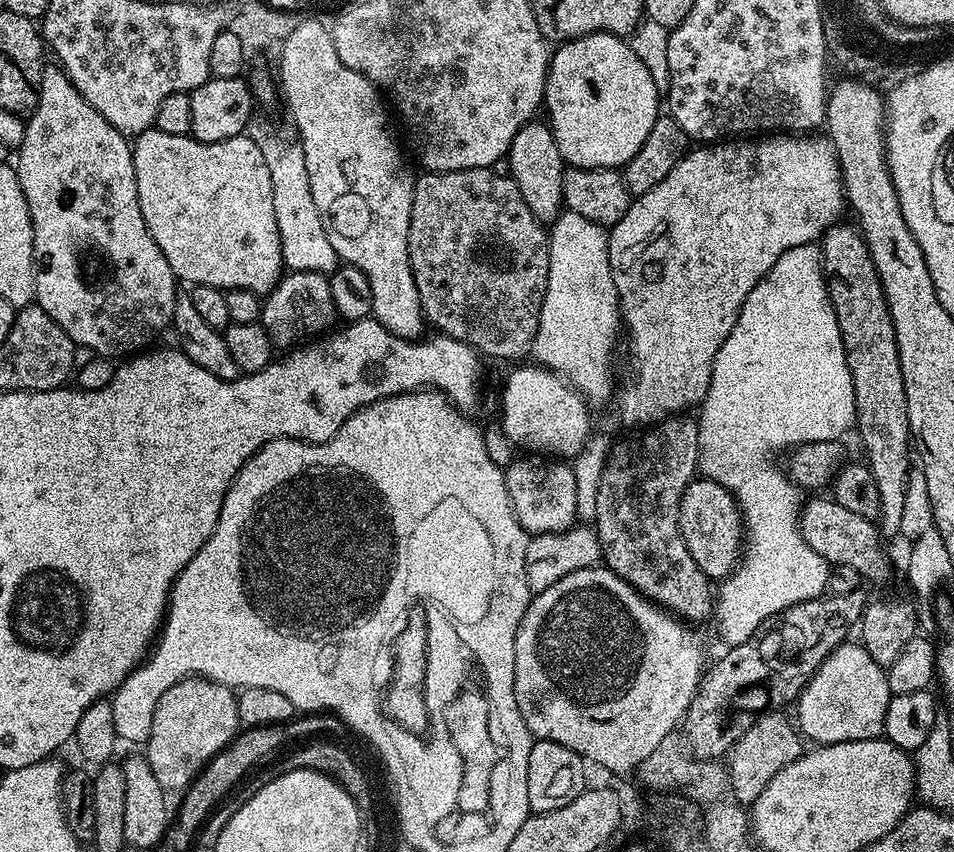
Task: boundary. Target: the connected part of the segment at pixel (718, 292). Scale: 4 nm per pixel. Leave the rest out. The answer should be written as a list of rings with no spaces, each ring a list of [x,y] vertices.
[[[768,134],[763,138],[728,138],[723,142],[708,142],[685,152],[678,166],[674,166],[674,170],[670,170],[670,174],[666,174],[666,178],[662,178],[662,182],[658,182],[654,190],[646,190],[646,194],[635,197],[629,203],[626,214],[622,214],[620,221],[613,224],[607,233],[608,265],[620,299],[622,328],[626,336],[628,332],[628,352],[632,355],[632,369],[625,374],[624,385],[621,388],[619,385],[618,395],[615,397],[621,422],[642,424],[641,426],[656,425],[673,414],[687,413],[701,404],[710,386],[714,358],[722,342],[726,342],[730,330],[734,330],[734,322],[738,322],[742,302],[746,302],[750,290],[754,290],[757,282],[768,273],[770,266],[774,266],[777,258],[786,254],[786,250],[819,241],[826,229],[843,217],[840,216],[843,212],[846,212],[846,201],[840,163],[832,141],[824,134]]]

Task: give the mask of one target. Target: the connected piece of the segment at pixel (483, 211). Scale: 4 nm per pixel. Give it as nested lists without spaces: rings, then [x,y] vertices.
[[[471,168],[470,170],[454,170],[453,172],[425,171],[420,175],[415,177],[414,202],[410,206],[408,257],[414,274],[414,282],[418,286],[420,305],[424,311],[425,321],[431,327],[433,324],[436,327],[433,329],[437,333],[466,342],[485,357],[493,356],[496,360],[516,360],[512,362],[523,361],[527,357],[524,355],[531,348],[537,347],[538,322],[542,314],[542,302],[546,298],[546,286],[548,285],[548,232],[542,227],[540,221],[534,218],[530,206],[526,206],[518,186],[512,181],[511,176],[499,177],[492,173],[490,168]]]

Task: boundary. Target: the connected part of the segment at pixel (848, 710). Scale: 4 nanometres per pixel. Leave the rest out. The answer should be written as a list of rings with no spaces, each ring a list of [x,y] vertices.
[[[845,642],[822,661],[819,670],[804,685],[794,704],[795,719],[799,731],[820,746],[851,740],[879,740],[884,734],[886,706],[892,697],[887,671],[866,654],[863,644]]]

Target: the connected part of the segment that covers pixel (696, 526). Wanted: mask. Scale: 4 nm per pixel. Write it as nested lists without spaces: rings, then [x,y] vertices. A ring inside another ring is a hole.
[[[694,478],[688,483],[680,503],[680,533],[686,542],[686,550],[690,550],[690,558],[698,562],[698,570],[702,570],[702,574],[706,574],[709,581],[723,581],[725,576],[729,576],[735,570],[742,559],[742,541],[746,536],[744,521],[731,492],[727,492],[718,482]]]

